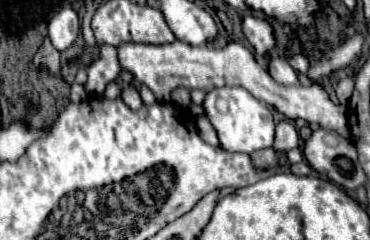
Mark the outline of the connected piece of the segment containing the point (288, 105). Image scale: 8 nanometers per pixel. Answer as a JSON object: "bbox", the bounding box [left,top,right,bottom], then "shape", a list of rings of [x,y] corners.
{"bbox":[117,42,351,138],"shape":[[[125,42],[117,48],[117,58],[121,70],[133,74],[135,80],[149,86],[159,102],[169,102],[169,94],[173,88],[185,86],[189,90],[199,88],[203,92],[215,88],[215,86],[241,86],[249,90],[257,100],[263,100],[271,106],[275,106],[281,114],[287,118],[303,118],[311,126],[327,128],[343,138],[351,138],[349,126],[347,126],[347,110],[341,104],[331,102],[327,90],[313,82],[313,84],[297,84],[297,86],[283,86],[277,84],[267,70],[263,70],[253,54],[237,44],[231,42],[225,48],[213,48],[213,46],[185,46],[185,42],[171,42],[171,44],[135,44]]]}

